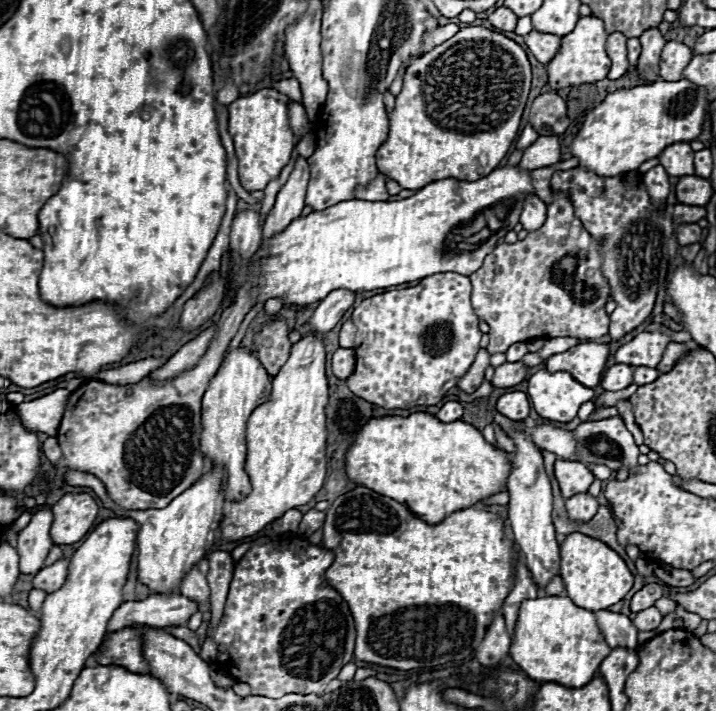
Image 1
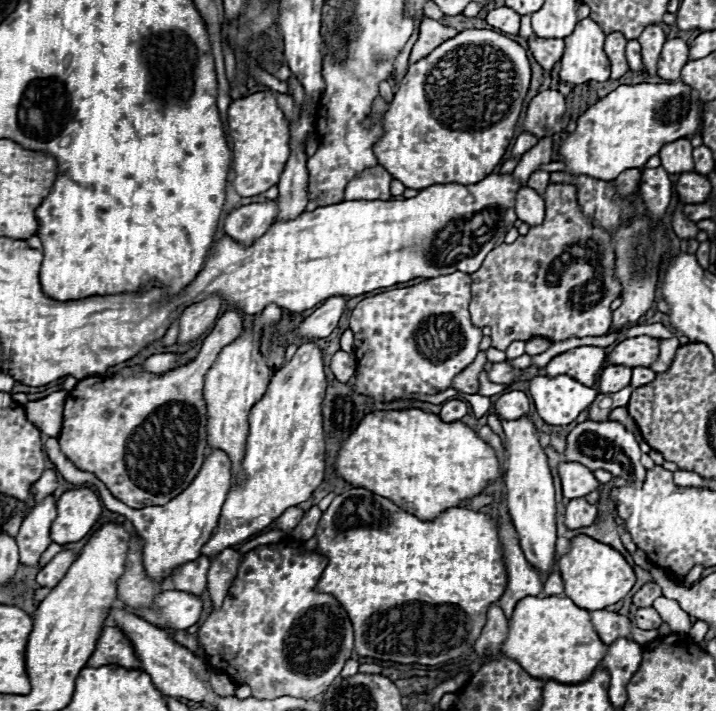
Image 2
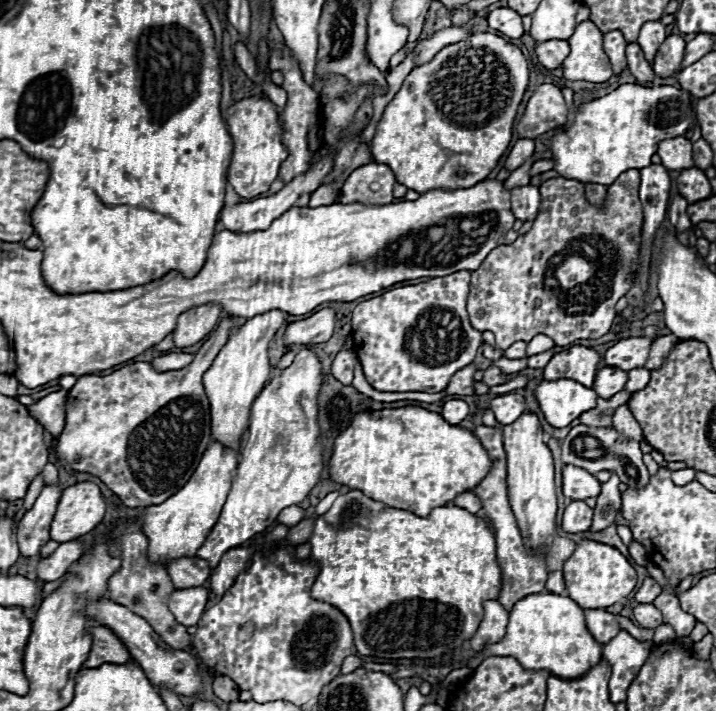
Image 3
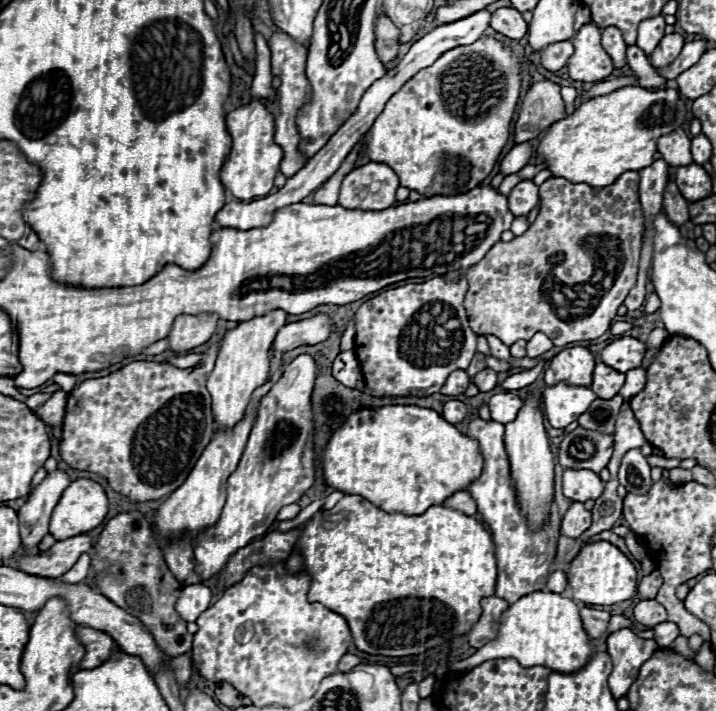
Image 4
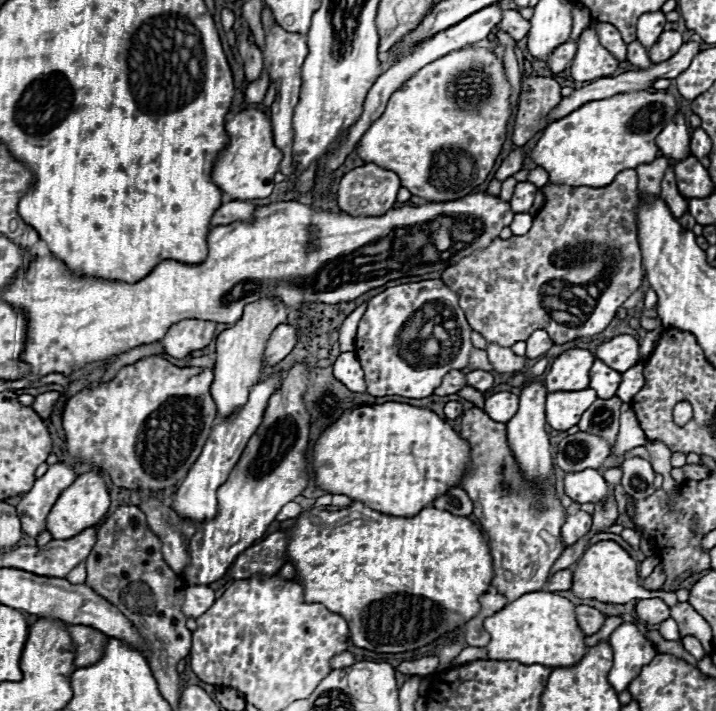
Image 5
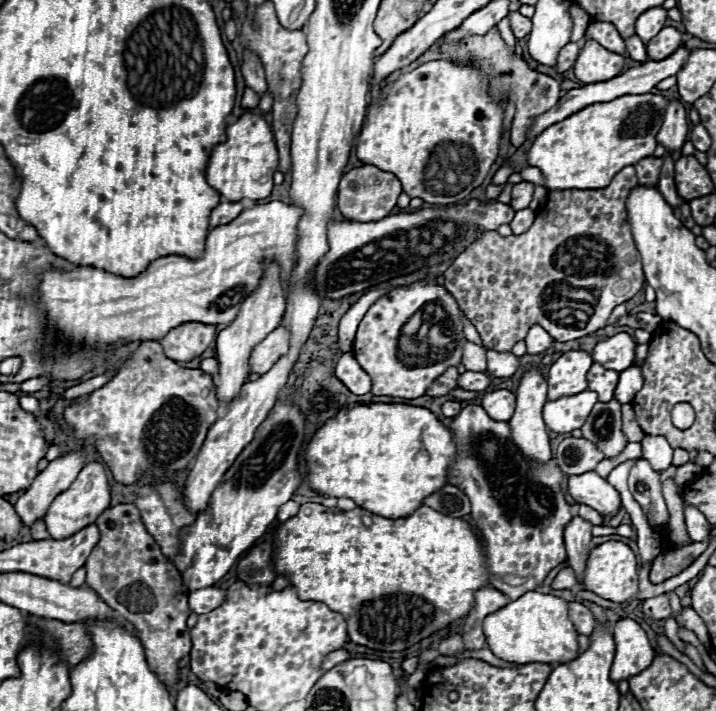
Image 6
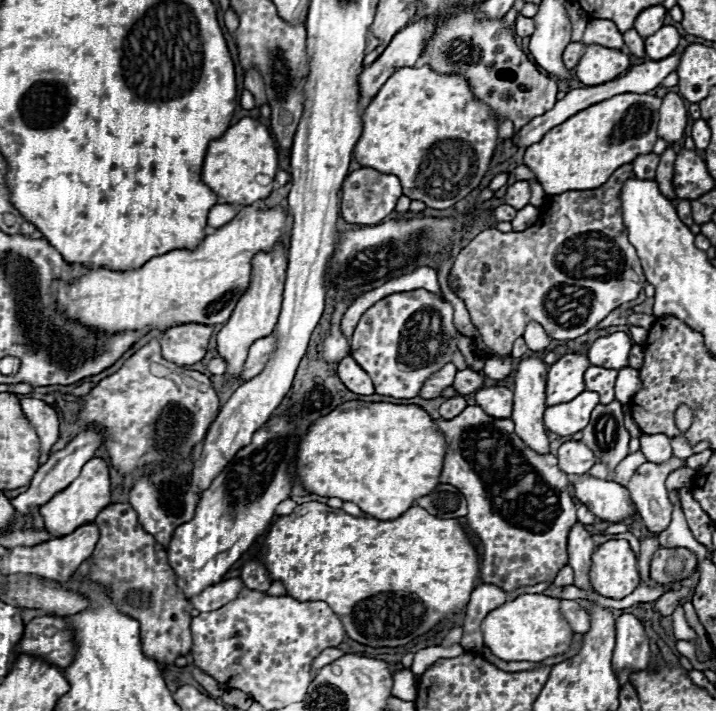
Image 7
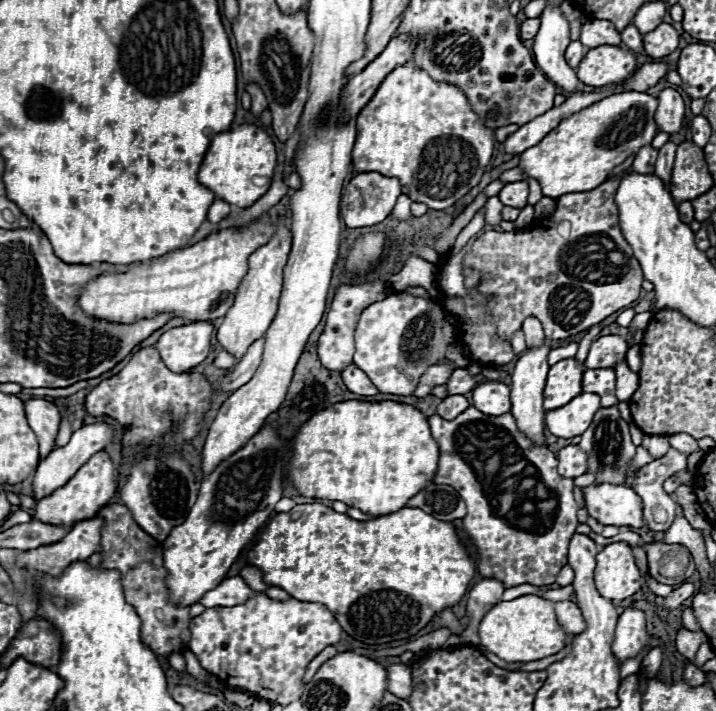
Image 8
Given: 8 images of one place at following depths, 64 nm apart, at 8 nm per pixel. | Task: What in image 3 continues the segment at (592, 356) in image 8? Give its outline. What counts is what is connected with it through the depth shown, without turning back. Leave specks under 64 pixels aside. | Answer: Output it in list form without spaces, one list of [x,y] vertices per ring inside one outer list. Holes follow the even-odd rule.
[[[624,338],[624,340],[618,340],[612,348],[606,350],[604,362],[614,364],[616,368],[622,368],[622,370],[642,368],[648,362],[652,342],[654,342],[652,338]]]

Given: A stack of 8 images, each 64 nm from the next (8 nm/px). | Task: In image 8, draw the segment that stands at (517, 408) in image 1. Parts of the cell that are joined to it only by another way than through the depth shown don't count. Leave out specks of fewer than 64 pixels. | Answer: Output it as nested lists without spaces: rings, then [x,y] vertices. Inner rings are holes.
[[[496,380],[478,384],[472,390],[472,400],[478,410],[490,416],[502,416],[510,412],[510,388]]]

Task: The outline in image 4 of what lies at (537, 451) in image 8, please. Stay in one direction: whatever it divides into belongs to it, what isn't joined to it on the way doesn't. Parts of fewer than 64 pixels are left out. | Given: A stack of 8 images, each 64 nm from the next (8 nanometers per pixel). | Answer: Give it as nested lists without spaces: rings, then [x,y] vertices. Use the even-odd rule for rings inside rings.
[[[474,418],[466,434],[478,440],[480,452],[486,462],[482,476],[476,482],[472,482],[466,490],[474,496],[478,504],[478,512],[482,520],[486,522],[486,526],[490,528],[490,534],[494,538],[496,560],[498,560],[496,596],[506,600],[508,604],[514,604],[518,598],[546,588],[546,580],[550,574],[548,568],[556,552],[556,532],[550,522],[544,524],[544,528],[540,528],[538,532],[532,532],[526,520],[520,516],[516,494],[512,488],[512,478],[510,478],[508,454],[504,450],[504,424],[484,422],[480,418]]]

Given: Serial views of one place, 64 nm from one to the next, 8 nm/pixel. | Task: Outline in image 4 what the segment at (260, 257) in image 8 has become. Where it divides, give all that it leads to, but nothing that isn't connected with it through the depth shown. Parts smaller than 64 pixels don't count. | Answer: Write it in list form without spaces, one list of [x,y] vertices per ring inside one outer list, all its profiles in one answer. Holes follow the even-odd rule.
[[[272,310],[264,316],[254,316],[250,320],[240,322],[234,330],[228,330],[222,338],[220,352],[216,358],[216,366],[208,376],[208,392],[212,396],[212,412],[218,424],[218,430],[230,430],[242,416],[246,416],[246,408],[252,400],[252,392],[268,380],[270,370],[270,344],[274,342],[276,332],[286,324],[284,310]]]

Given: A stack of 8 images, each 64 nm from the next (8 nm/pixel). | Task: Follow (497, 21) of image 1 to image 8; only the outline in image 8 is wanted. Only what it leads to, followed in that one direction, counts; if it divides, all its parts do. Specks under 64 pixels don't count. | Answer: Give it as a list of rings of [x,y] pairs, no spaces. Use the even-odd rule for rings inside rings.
[[[538,18],[522,20],[520,22],[520,36],[522,36],[522,40],[532,40],[536,36],[538,28],[540,28],[540,20]]]

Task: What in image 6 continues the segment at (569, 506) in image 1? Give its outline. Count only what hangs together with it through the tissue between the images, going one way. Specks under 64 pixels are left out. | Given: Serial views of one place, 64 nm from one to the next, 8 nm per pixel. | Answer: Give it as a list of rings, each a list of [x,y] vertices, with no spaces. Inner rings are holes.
[[[574,516],[564,528],[564,544],[566,544],[570,566],[574,568],[578,578],[582,576],[586,564],[588,552],[584,548],[590,544],[590,540],[592,540],[592,524],[580,516]]]

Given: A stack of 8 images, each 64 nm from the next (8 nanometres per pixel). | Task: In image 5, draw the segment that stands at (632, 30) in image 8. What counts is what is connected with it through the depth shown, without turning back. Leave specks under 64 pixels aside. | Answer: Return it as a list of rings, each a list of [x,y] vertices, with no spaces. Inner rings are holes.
[[[632,42],[628,44],[628,62],[632,66],[636,66],[638,70],[646,70],[648,68],[648,50],[640,44],[640,42]]]

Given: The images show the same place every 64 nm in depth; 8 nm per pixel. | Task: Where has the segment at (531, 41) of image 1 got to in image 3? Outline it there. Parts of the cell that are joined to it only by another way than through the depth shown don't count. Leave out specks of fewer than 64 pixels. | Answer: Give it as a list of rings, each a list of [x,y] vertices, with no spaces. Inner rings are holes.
[[[546,40],[542,44],[534,44],[538,62],[546,68],[546,70],[554,70],[558,68],[564,58],[570,54],[570,46],[566,40]]]

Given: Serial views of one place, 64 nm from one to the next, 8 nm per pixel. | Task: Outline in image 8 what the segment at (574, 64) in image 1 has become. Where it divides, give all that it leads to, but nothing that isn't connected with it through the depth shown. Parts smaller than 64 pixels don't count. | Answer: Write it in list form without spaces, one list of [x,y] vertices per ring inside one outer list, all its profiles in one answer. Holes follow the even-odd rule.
[[[596,46],[586,52],[576,74],[588,86],[610,86],[622,84],[638,68],[632,50],[622,50],[618,46]]]

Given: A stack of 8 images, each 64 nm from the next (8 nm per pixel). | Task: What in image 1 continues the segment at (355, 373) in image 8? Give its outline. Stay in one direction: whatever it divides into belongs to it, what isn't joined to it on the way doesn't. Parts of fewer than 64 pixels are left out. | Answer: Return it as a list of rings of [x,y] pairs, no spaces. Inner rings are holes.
[[[338,348],[332,356],[332,372],[336,378],[346,380],[354,372],[356,360],[354,360],[354,350],[352,348]]]

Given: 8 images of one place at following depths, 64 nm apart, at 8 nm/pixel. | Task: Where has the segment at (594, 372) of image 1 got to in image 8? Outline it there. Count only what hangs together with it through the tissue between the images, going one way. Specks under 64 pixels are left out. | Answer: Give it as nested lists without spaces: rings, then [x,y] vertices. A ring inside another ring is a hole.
[[[566,358],[550,366],[544,388],[544,410],[560,408],[582,392],[582,372],[586,370],[576,358]]]

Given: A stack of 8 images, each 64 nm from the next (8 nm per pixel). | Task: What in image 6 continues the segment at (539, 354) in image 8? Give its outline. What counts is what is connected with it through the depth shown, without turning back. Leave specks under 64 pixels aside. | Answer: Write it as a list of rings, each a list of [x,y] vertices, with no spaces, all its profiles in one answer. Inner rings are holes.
[[[532,368],[520,380],[520,386],[516,392],[516,412],[508,420],[508,424],[510,424],[512,440],[514,440],[514,444],[518,444],[518,450],[522,452],[522,456],[526,456],[526,460],[540,462],[540,464],[546,464],[552,458],[550,438],[546,432],[546,424],[542,420],[542,406],[544,404],[546,404],[546,380],[538,368]]]

